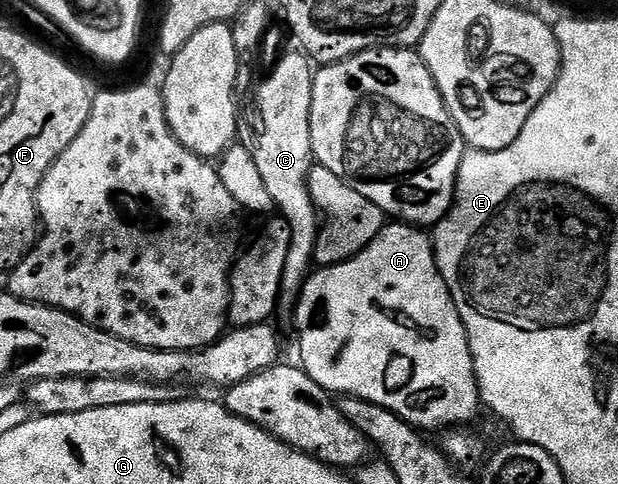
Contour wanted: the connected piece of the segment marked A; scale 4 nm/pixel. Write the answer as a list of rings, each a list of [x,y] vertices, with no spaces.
[[[387,224],[384,225],[383,231],[380,232],[376,238],[370,242],[370,244],[364,248],[359,254],[353,255],[353,257],[347,259],[346,262],[337,262],[333,266],[324,266],[316,269],[308,277],[307,281],[303,283],[303,289],[299,291],[299,297],[293,307],[293,313],[295,313],[295,330],[299,333],[299,358],[298,361],[303,367],[303,371],[313,379],[322,390],[327,391],[332,396],[346,396],[348,398],[360,398],[361,400],[369,400],[373,404],[381,404],[381,408],[389,408],[389,412],[393,412],[397,416],[401,416],[410,424],[418,428],[420,431],[428,432],[427,430],[439,430],[438,432],[446,431],[448,428],[463,428],[478,416],[480,407],[478,405],[471,406],[471,398],[473,402],[473,395],[477,390],[477,376],[475,375],[475,361],[471,355],[471,349],[469,348],[469,340],[467,339],[467,333],[465,332],[465,324],[461,320],[461,312],[457,312],[457,304],[453,304],[453,296],[449,292],[449,288],[445,284],[445,280],[441,276],[439,271],[439,265],[435,262],[435,248],[430,237],[427,238],[422,229],[416,228],[410,224]]]

